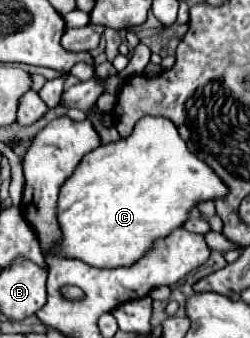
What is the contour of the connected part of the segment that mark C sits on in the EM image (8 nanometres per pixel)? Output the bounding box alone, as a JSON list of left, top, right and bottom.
[58,117,228,267]

